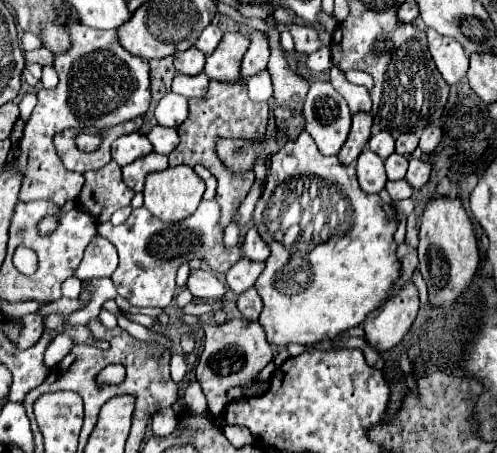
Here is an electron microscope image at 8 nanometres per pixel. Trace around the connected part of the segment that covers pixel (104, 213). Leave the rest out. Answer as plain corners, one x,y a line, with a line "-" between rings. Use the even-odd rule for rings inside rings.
110,160
108,166
102,166
100,170
86,172
84,178
86,182
76,204
80,210
88,212
96,224
108,222
112,212
128,206
134,196
134,192
122,182
120,166
114,160

